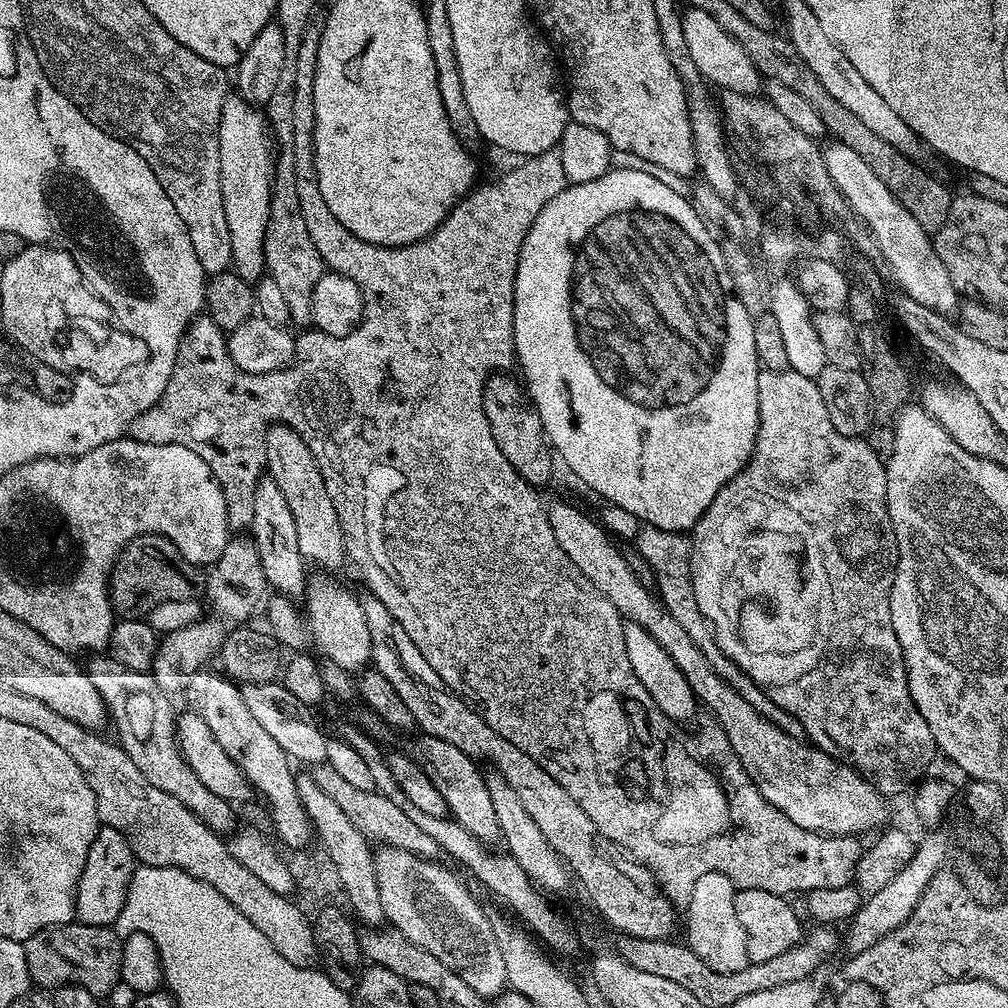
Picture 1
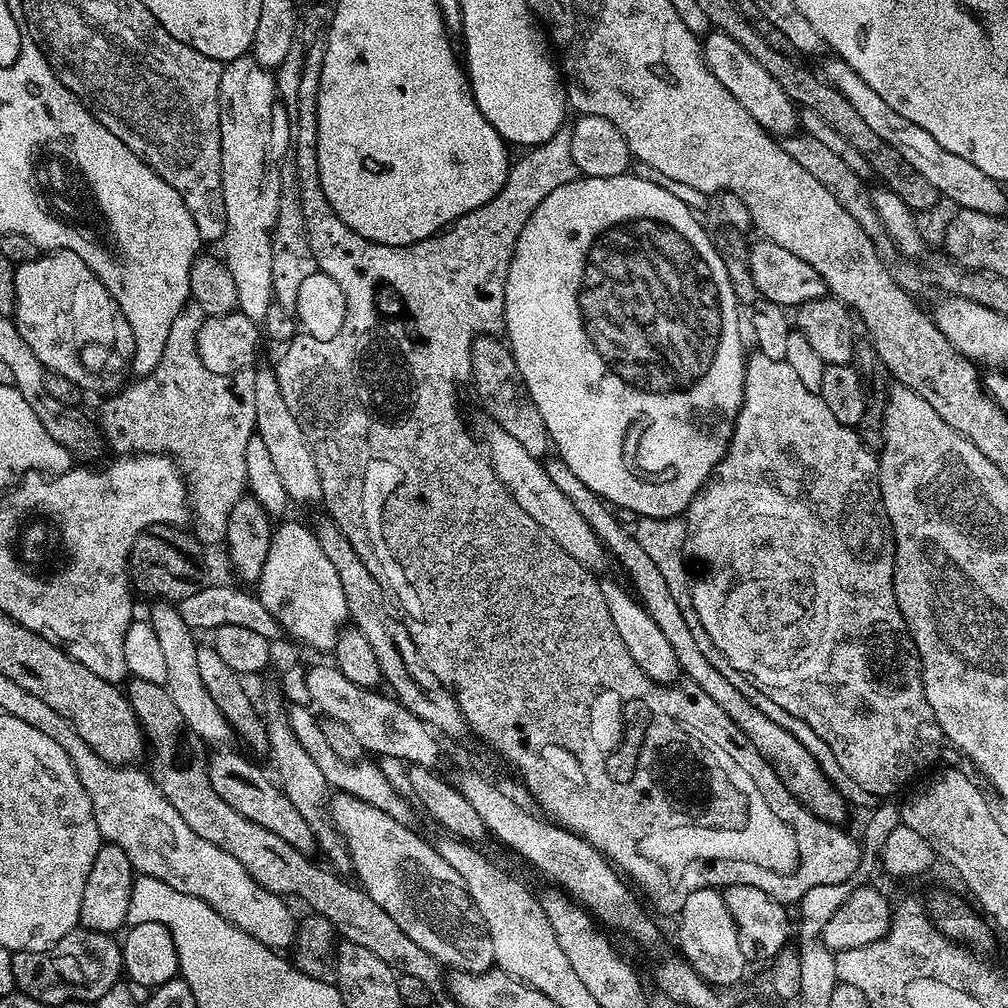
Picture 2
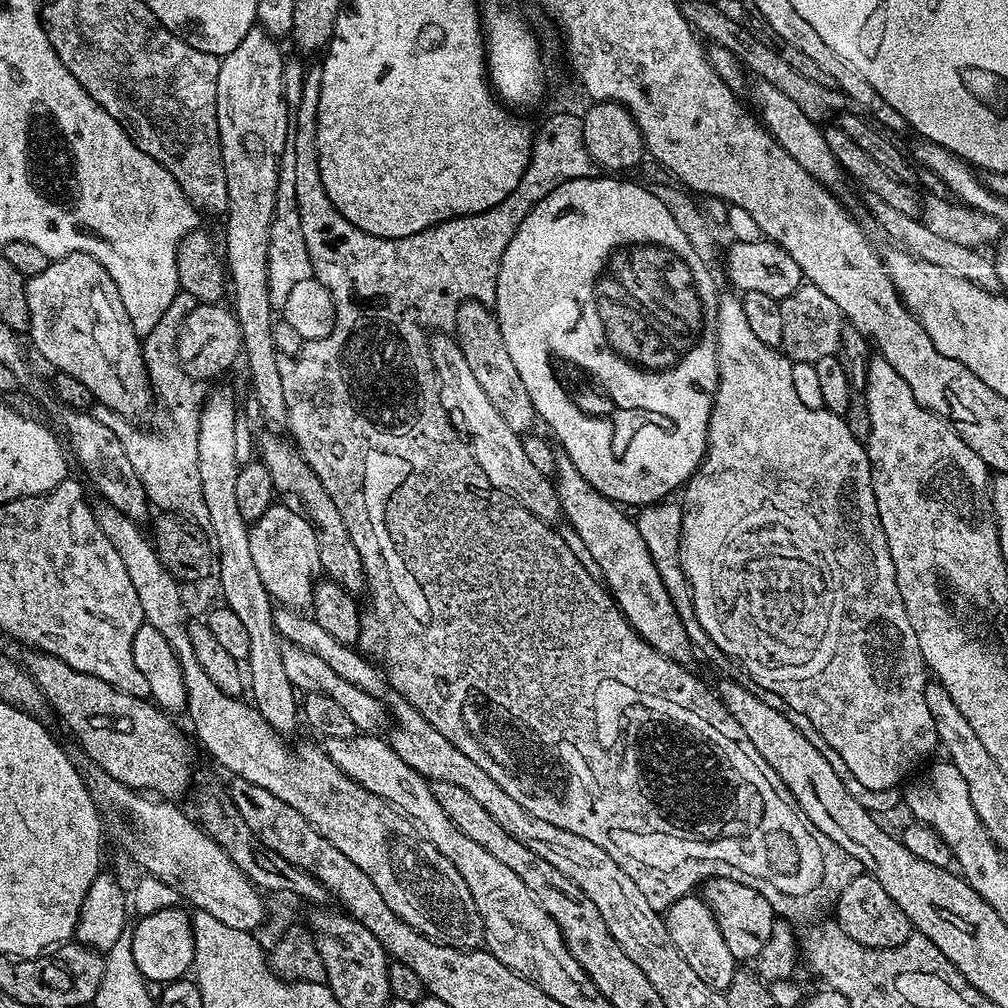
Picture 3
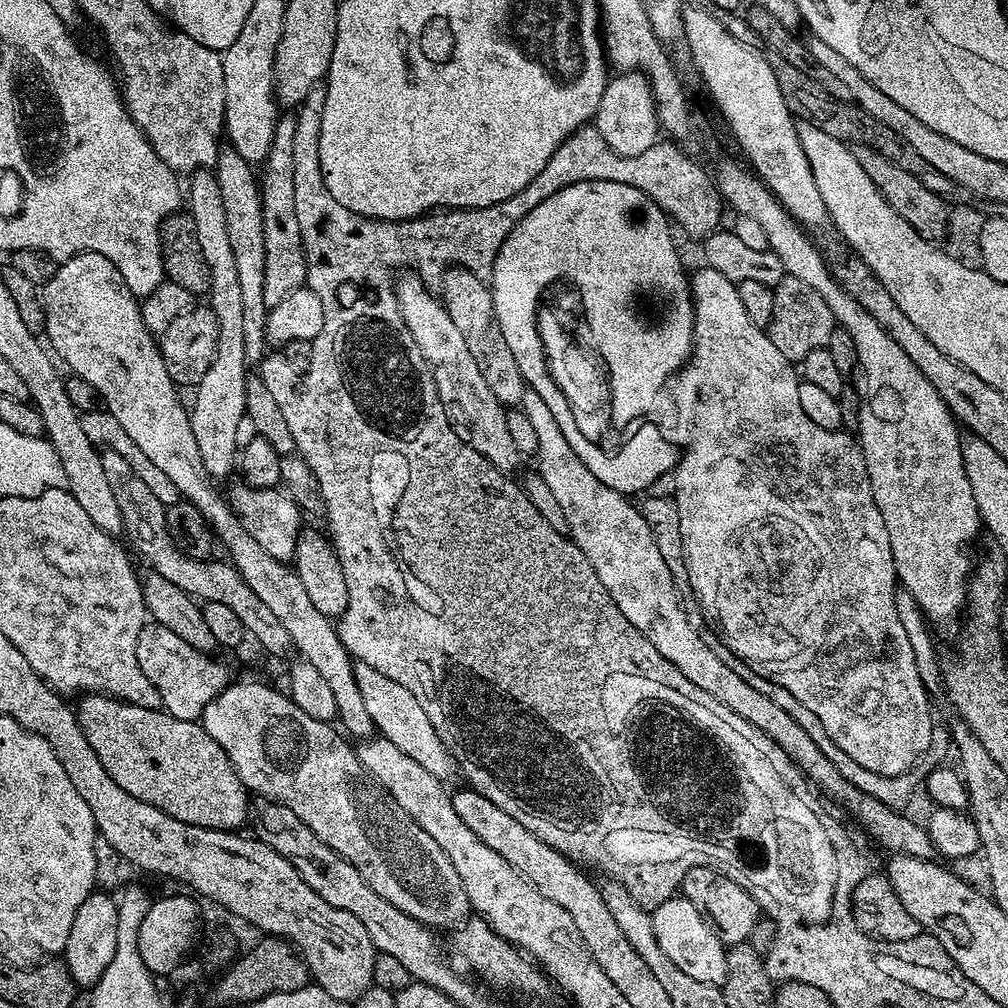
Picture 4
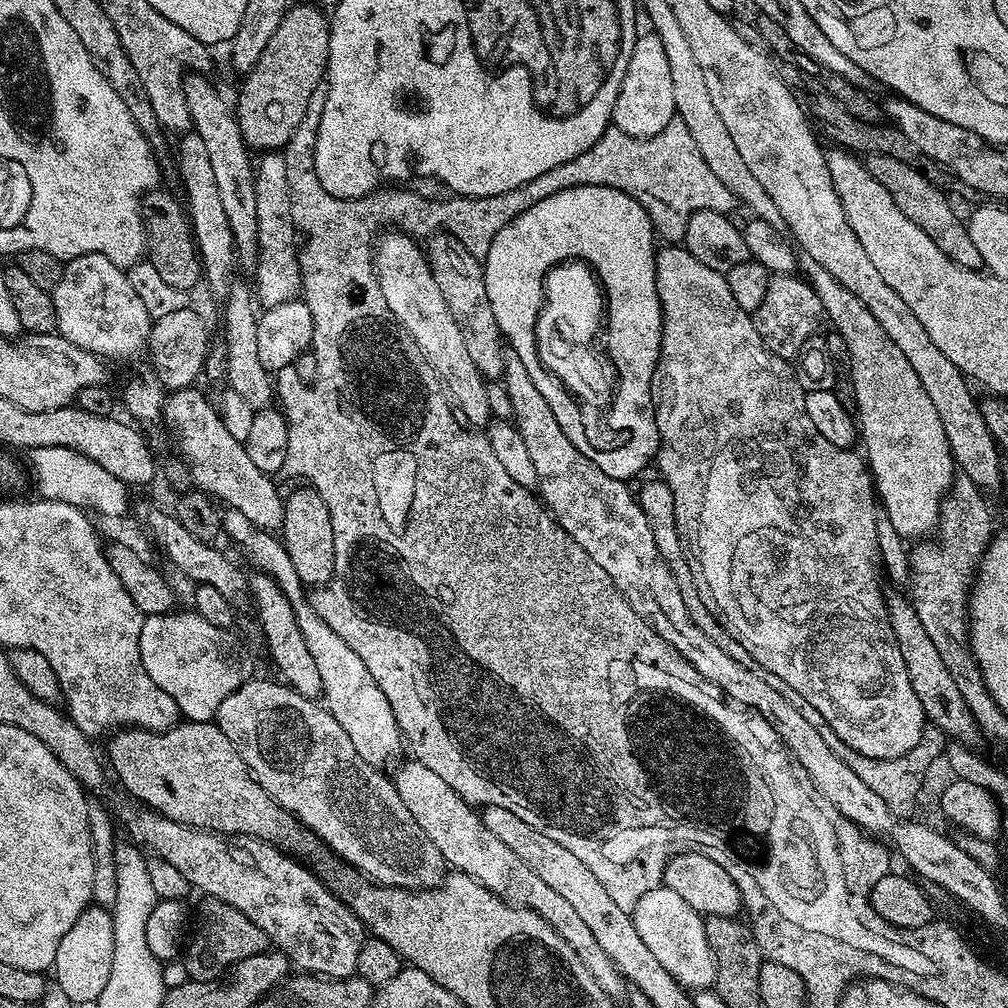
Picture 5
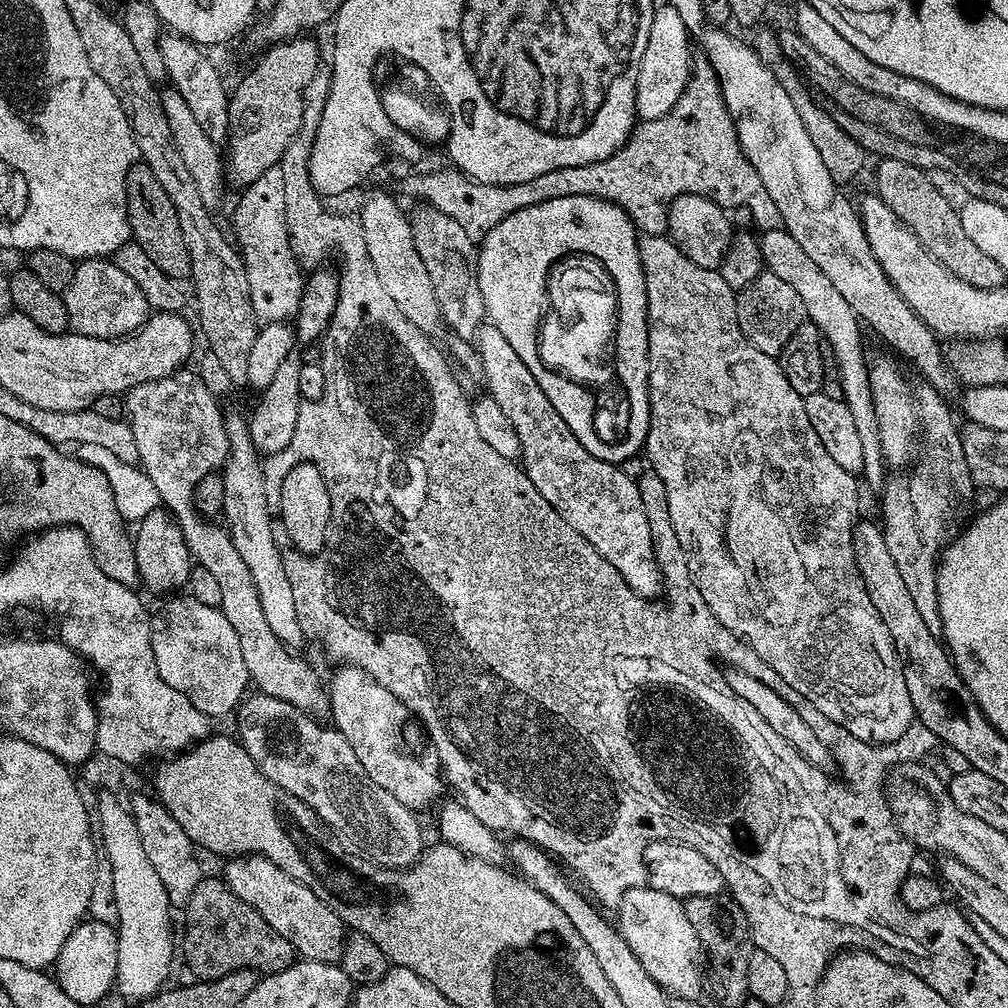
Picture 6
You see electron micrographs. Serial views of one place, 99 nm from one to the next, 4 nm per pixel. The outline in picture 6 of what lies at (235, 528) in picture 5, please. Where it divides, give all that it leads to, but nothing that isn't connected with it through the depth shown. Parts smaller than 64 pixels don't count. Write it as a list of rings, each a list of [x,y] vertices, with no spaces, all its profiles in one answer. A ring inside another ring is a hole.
[[[340,666],[337,669],[332,676],[332,688],[330,684],[326,692],[330,717],[332,716],[333,720],[331,723],[336,731],[342,734],[342,738],[346,738],[346,742],[350,742],[354,755],[358,757],[358,762],[362,762],[362,770],[366,770],[366,774],[370,774],[371,780],[377,786],[382,786],[382,790],[387,790],[392,797],[398,798],[398,802],[402,802],[402,806],[421,810],[420,808],[430,807],[432,803],[435,805],[441,799],[439,796],[443,794],[444,788],[446,792],[446,784],[437,769],[435,772],[430,765],[423,764],[408,749],[408,744],[404,741],[404,723],[410,720],[407,706],[398,698],[394,698],[394,694],[390,694],[390,690],[386,690],[386,686],[382,686],[377,680],[370,678],[370,674],[366,674],[360,668]]]

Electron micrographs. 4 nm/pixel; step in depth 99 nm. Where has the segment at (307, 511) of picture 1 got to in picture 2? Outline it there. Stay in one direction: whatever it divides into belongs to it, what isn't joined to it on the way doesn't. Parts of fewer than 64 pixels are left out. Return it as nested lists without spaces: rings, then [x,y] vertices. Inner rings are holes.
[[[257,367],[254,372],[256,377],[254,382],[255,433],[262,436],[262,441],[275,463],[275,469],[278,470],[283,486],[286,488],[289,501],[293,505],[319,505],[326,494],[322,490],[312,445],[308,442],[308,436],[302,434],[302,426],[298,422],[298,418],[294,418],[290,406],[286,406],[286,398],[282,398],[281,387],[276,381],[275,371],[271,367],[259,368]]]

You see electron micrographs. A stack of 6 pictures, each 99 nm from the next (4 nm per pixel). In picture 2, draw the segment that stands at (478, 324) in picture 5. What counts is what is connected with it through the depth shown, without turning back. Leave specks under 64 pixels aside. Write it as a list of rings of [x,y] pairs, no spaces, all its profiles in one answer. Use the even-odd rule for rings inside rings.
[[[492,334],[477,336],[475,342],[472,343],[470,376],[471,372],[472,384],[476,387],[476,396],[480,399],[485,414],[488,415],[487,419],[493,424],[502,426],[502,430],[506,430],[506,434],[510,434],[526,450],[526,454],[537,458],[547,457],[550,452],[550,441],[546,430],[546,422],[542,422],[542,414],[538,414],[538,406],[534,406],[534,398],[530,398],[530,394],[526,390],[526,382],[518,370],[518,362],[514,362],[512,350],[507,343]]]

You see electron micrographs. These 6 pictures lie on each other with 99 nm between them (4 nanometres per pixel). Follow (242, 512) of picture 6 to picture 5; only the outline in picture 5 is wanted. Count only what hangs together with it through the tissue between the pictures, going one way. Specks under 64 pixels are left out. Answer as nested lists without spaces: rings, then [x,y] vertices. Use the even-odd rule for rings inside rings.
[[[263,574],[253,575],[249,579],[248,591],[251,603],[256,603],[256,612],[260,615],[260,628],[264,631],[268,656],[280,671],[279,679],[298,694],[316,700],[322,693],[322,677],[318,674],[318,666],[314,666],[314,657],[306,646],[306,638],[302,638],[302,630],[298,630],[298,618],[294,618],[294,610],[286,594],[282,594],[279,586]]]

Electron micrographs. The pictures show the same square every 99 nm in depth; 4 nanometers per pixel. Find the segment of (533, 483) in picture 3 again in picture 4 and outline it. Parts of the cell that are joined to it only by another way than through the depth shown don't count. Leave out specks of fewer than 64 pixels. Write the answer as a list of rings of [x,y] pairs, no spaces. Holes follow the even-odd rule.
[[[397,275],[394,280],[394,291],[412,340],[418,346],[428,367],[432,369],[432,377],[449,420],[457,429],[462,430],[472,448],[478,450],[478,454],[482,454],[482,458],[489,460],[499,472],[515,473],[515,468],[522,463],[522,457],[518,446],[514,446],[510,430],[506,426],[508,412],[505,405],[500,404],[498,398],[494,398],[490,386],[486,386],[482,373],[478,371],[478,365],[466,346],[466,341],[462,339],[458,326],[450,322],[450,314],[443,303],[437,297],[435,300],[428,293],[427,286],[416,276]]]

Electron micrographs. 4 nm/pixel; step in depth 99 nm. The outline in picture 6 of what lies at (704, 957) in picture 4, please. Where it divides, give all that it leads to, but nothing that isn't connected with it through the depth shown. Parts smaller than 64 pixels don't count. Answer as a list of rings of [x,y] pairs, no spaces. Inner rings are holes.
[[[637,886],[622,894],[622,902],[614,912],[622,938],[638,954],[638,962],[646,966],[646,974],[658,982],[658,986],[668,993],[669,997],[678,1000],[700,1000],[702,988],[702,953],[698,934],[690,926],[684,913],[684,905],[662,890],[647,886]]]

